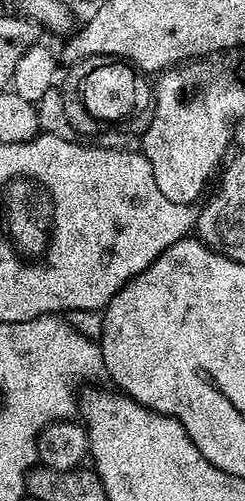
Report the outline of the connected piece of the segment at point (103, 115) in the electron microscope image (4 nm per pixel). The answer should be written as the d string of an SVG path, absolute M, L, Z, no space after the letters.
M88 55L68 71L71 72L61 79L65 117L69 117L69 125L73 125L80 136L91 137L87 135L103 130L118 133L147 130L155 112L155 96L152 80L147 80L150 78L139 68L124 60L112 59L110 55Z

